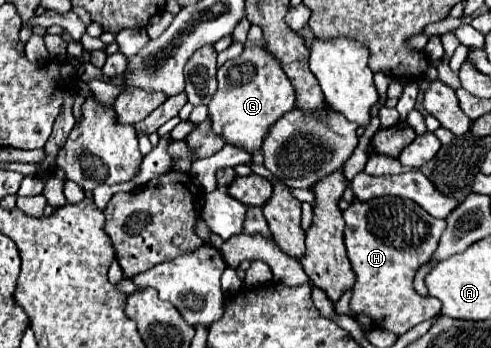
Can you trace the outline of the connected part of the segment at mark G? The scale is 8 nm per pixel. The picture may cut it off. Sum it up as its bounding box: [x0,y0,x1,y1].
[209,46,295,152]

